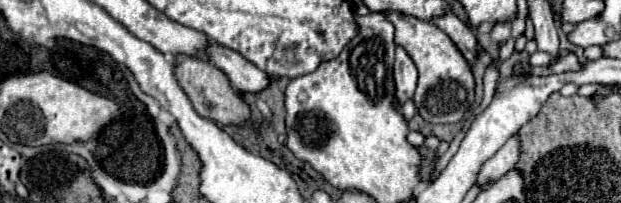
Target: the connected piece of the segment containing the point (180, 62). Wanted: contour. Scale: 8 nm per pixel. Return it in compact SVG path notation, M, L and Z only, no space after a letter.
M179 57L177 59L177 77L179 77L181 89L185 91L191 105L195 107L195 111L201 117L211 119L215 123L221 123L223 127L227 127L227 125L245 125L251 119L251 109L243 101L241 93L237 93L231 87L227 75L221 69L217 69L213 63L203 61L203 59L195 59L195 57Z

